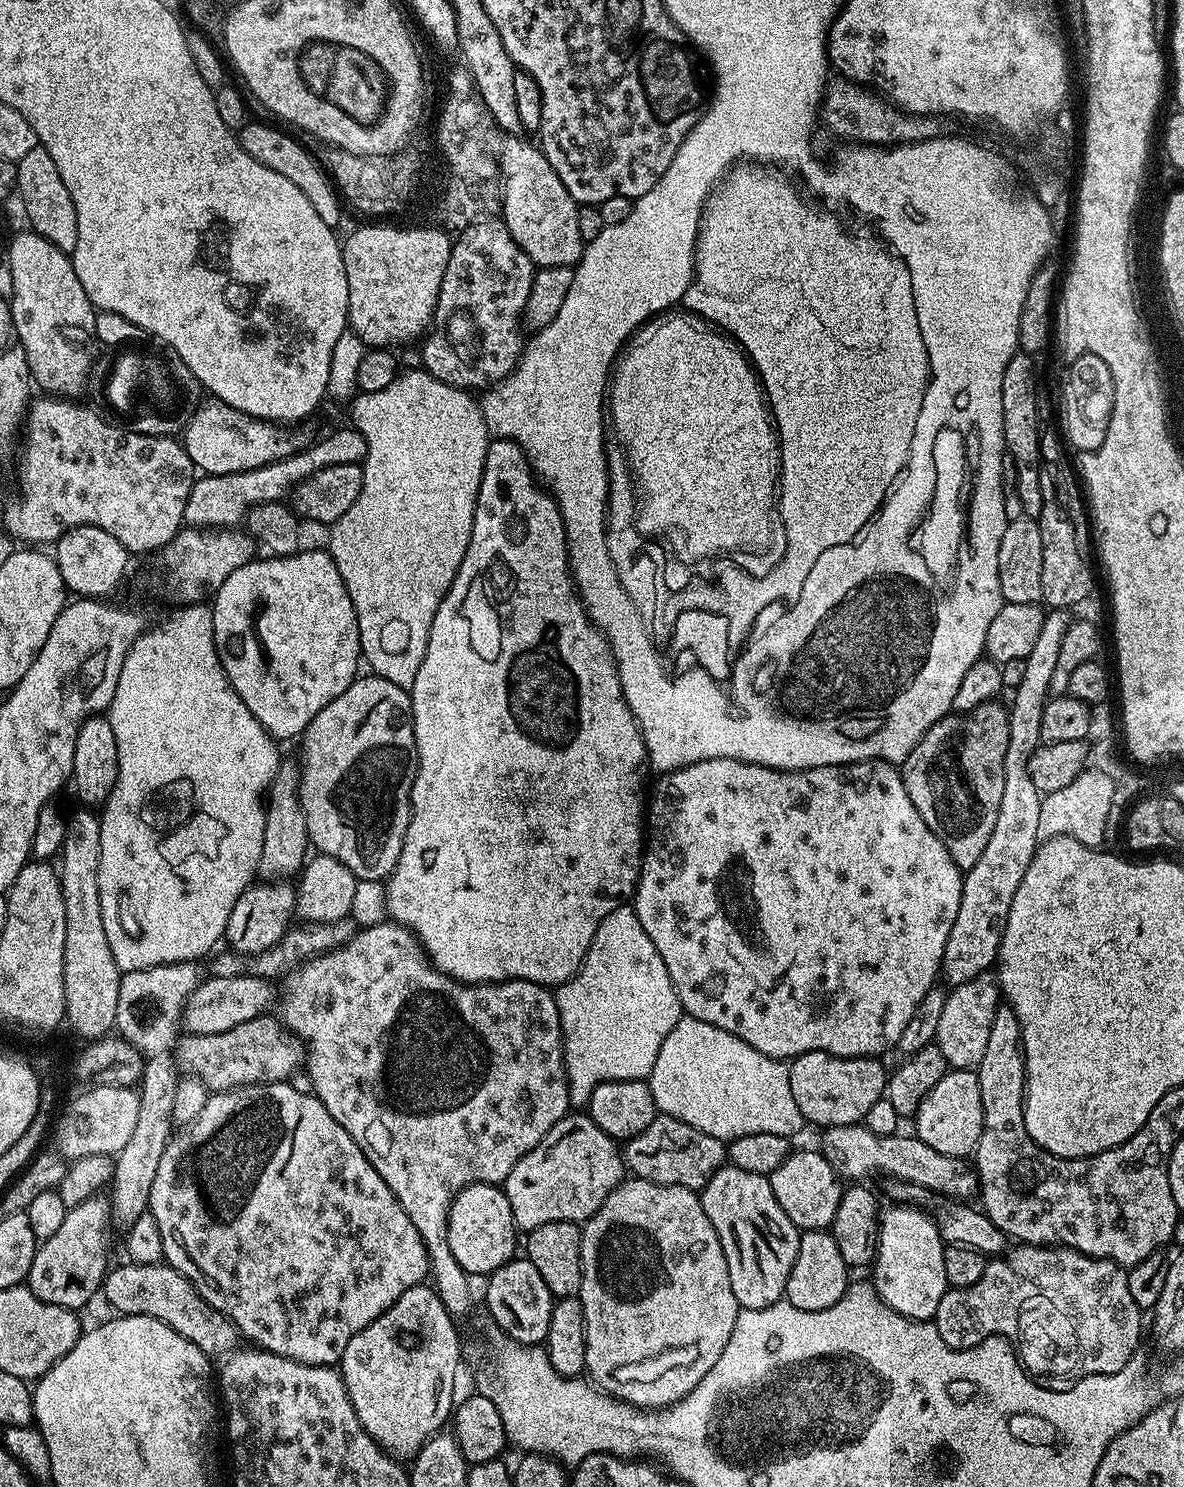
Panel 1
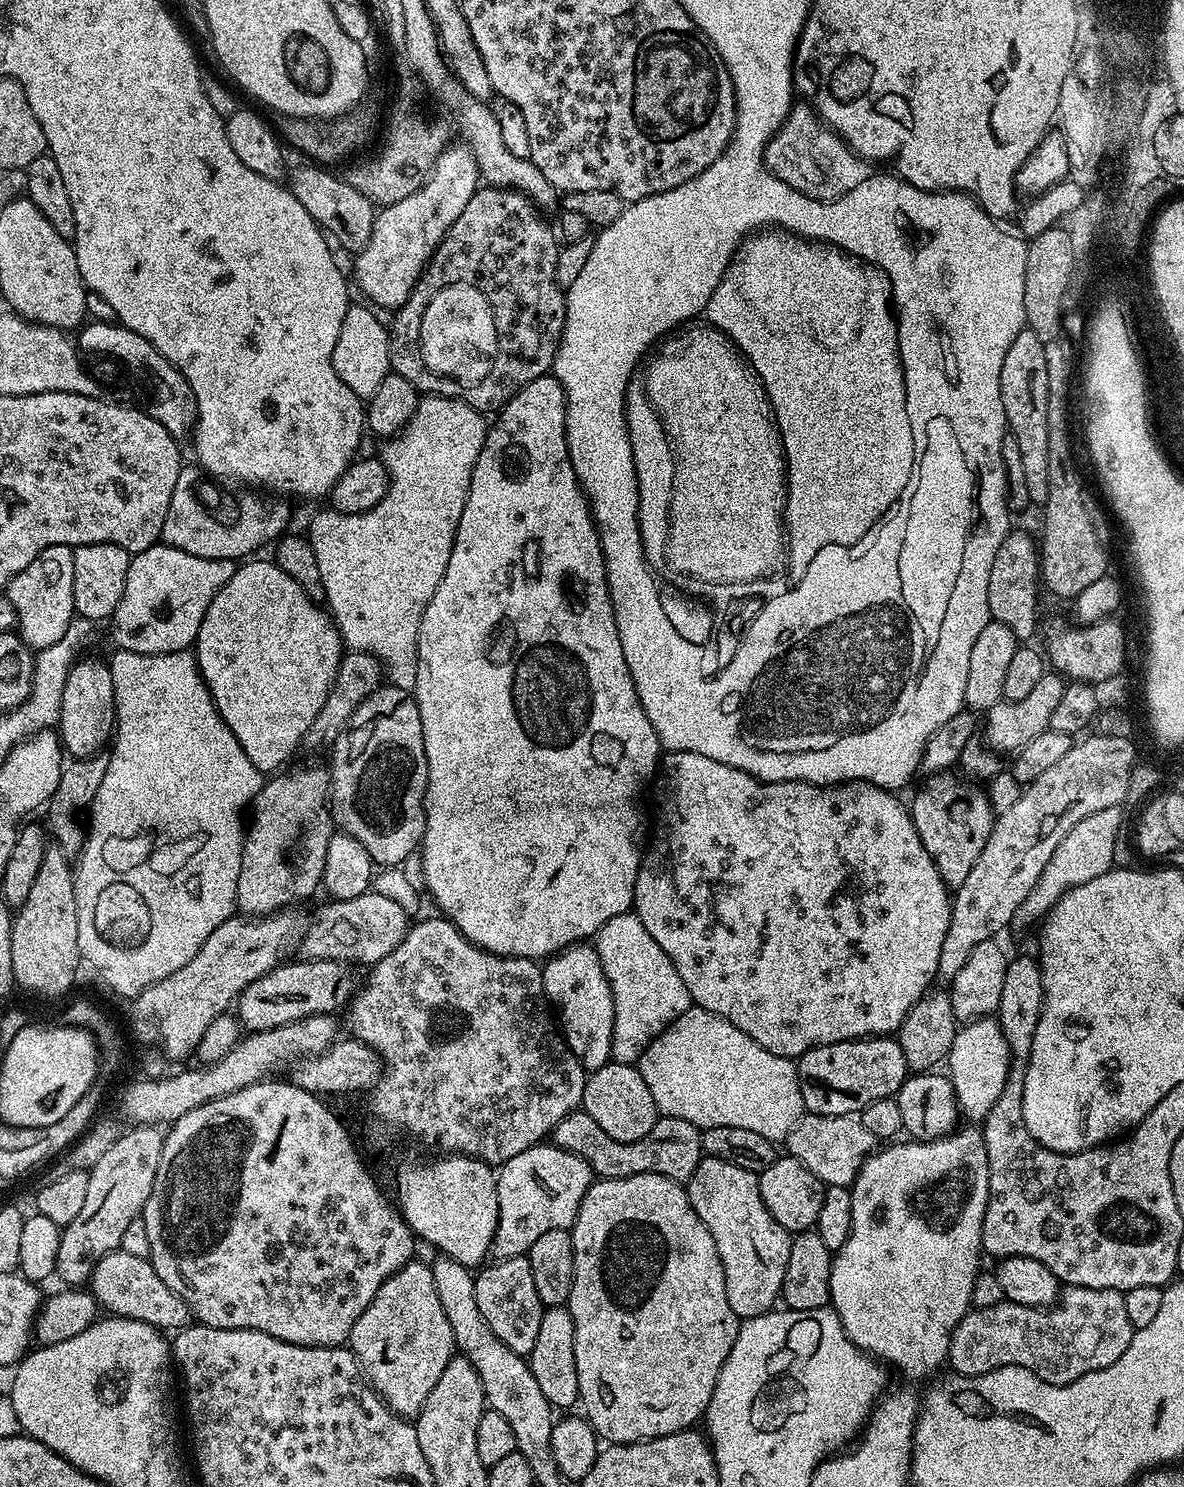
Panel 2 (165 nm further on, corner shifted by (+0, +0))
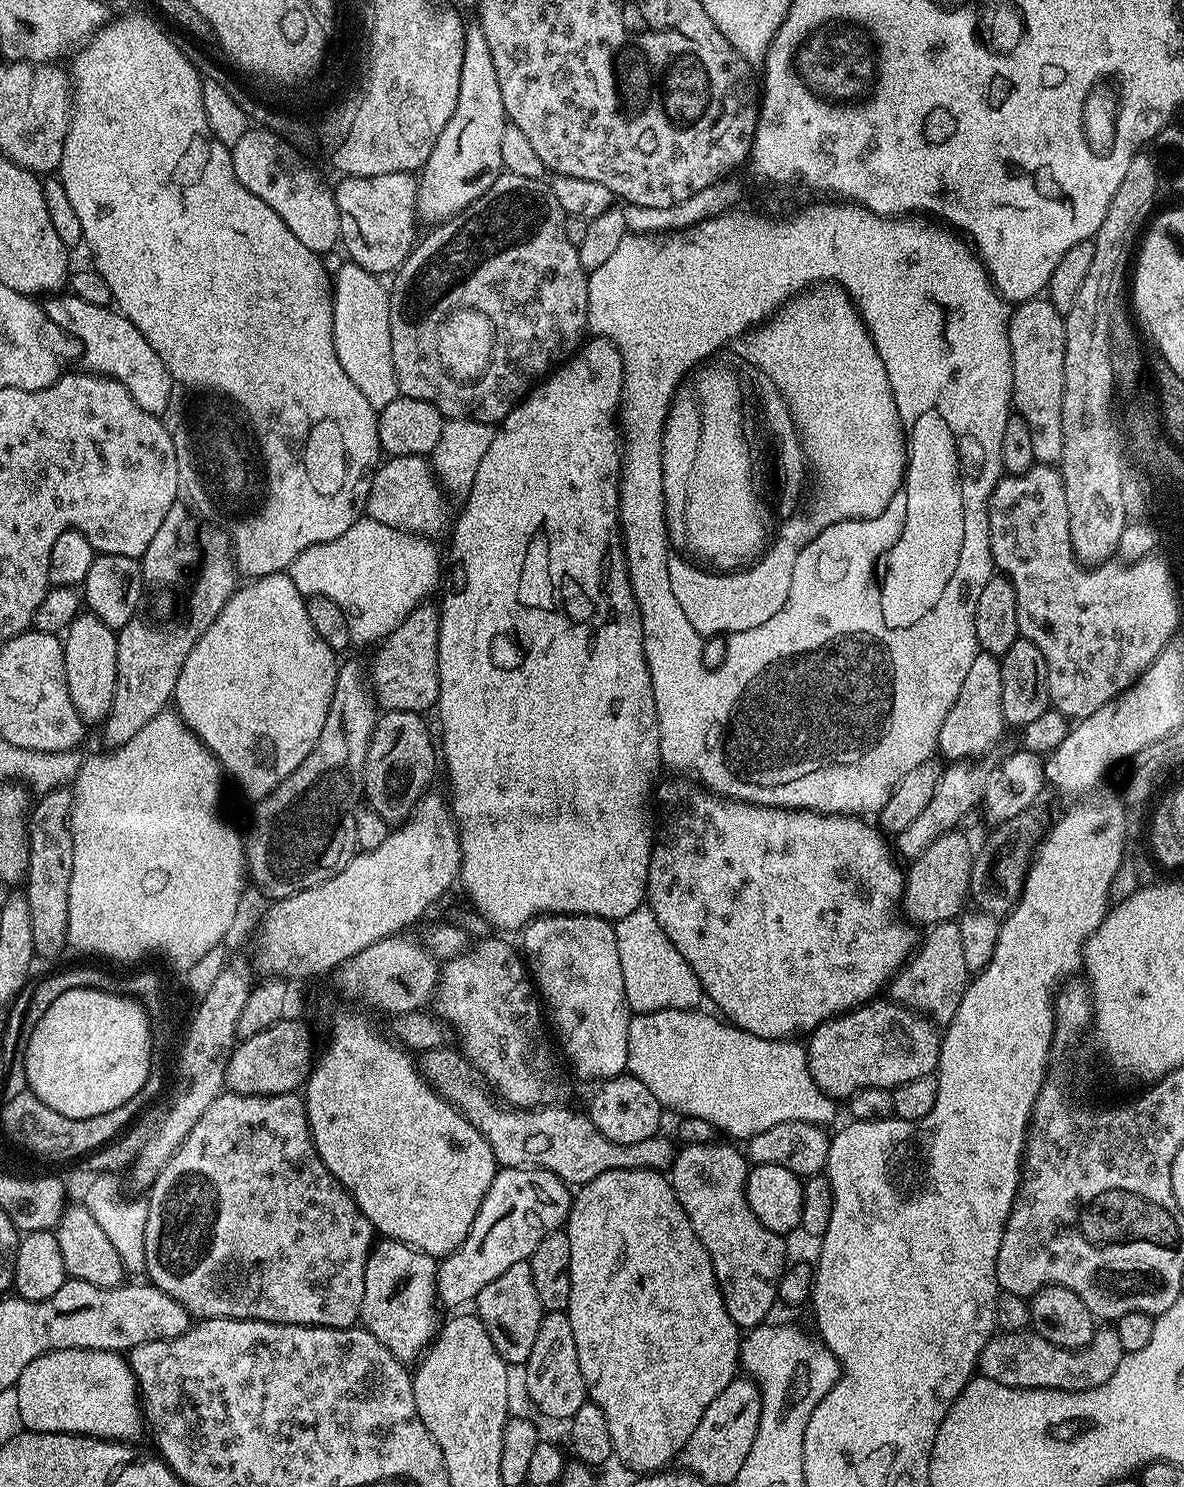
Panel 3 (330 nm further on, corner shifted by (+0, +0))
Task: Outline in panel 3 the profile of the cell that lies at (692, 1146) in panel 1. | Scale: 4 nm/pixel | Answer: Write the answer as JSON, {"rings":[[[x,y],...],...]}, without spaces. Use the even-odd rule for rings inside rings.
{"rings":[[[455,1047],[437,1048],[425,1055],[422,1060],[422,1071],[428,1083],[445,1096],[450,1103],[464,1116],[467,1116],[479,1132],[486,1138],[490,1150],[494,1154],[500,1168],[545,1168],[562,1178],[569,1186],[579,1186],[598,1178],[598,1174],[606,1174],[610,1170],[626,1170],[627,1168],[651,1168],[653,1170],[668,1170],[676,1158],[677,1145],[657,1134],[650,1138],[642,1138],[642,1142],[619,1144],[594,1126],[594,1122],[583,1111],[571,1112],[565,1106],[545,1106],[542,1108],[513,1108],[501,1102],[490,1091],[485,1079],[476,1071],[472,1061],[462,1055]]]}

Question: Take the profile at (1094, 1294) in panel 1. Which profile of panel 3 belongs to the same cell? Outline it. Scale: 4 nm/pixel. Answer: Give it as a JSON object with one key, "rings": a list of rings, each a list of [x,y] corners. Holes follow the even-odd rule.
{"rings":[[[1100,1326],[1092,1335],[1092,1340],[1085,1348],[1059,1348],[1053,1344],[1048,1344],[1046,1338],[1031,1330],[1022,1332],[1010,1332],[1007,1330],[997,1331],[986,1342],[986,1346],[980,1355],[978,1365],[979,1375],[984,1376],[987,1380],[998,1382],[1002,1386],[1011,1388],[1053,1388],[1063,1392],[1081,1392],[1087,1388],[1097,1388],[1102,1386],[1118,1370],[1118,1362],[1122,1362],[1125,1357],[1122,1350],[1122,1344],[1118,1342],[1118,1334],[1115,1327]]]}

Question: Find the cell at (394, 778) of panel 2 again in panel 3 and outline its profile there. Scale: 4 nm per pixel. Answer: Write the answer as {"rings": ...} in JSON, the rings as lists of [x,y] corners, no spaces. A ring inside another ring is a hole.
{"rings":[[[385,711],[376,721],[376,729],[372,731],[368,753],[364,759],[362,777],[364,776],[364,796],[367,807],[382,814],[389,826],[399,826],[407,820],[410,813],[416,809],[420,797],[429,791],[432,775],[438,772],[438,748],[434,736],[428,733],[428,724],[419,712],[389,712]]]}

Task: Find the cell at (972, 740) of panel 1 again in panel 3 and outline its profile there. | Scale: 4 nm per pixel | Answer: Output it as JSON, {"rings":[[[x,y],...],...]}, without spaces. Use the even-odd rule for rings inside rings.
{"rings":[[[955,830],[942,834],[919,857],[911,861],[910,866],[912,866],[912,869],[907,869],[904,878],[902,912],[913,925],[919,926],[919,924],[924,924],[923,926],[931,926],[933,924],[946,924],[955,921],[965,911],[964,899],[969,899],[972,887],[974,848],[972,852],[971,842],[961,832],[960,830]]]}

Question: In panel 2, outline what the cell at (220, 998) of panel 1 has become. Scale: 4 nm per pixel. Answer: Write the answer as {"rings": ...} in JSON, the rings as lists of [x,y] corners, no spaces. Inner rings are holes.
{"rings":[[[298,958],[294,964],[281,963],[262,978],[250,982],[238,997],[238,1019],[249,1033],[265,1032],[283,1024],[293,1024],[311,1016],[327,1016],[336,1007],[347,1005],[354,995],[349,970],[338,961]]]}

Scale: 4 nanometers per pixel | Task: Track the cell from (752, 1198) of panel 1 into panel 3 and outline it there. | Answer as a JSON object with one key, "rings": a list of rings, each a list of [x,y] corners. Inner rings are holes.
{"rings":[[[713,1142],[711,1144],[686,1144],[677,1151],[676,1158],[672,1162],[670,1169],[670,1179],[672,1181],[672,1189],[678,1198],[678,1202],[682,1202],[682,1210],[686,1210],[686,1214],[690,1218],[690,1226],[694,1226],[694,1234],[698,1234],[698,1238],[702,1242],[702,1246],[706,1246],[706,1254],[710,1254],[710,1262],[714,1266],[714,1274],[716,1281],[720,1287],[722,1298],[726,1302],[726,1310],[730,1314],[730,1318],[734,1318],[737,1328],[741,1330],[751,1330],[759,1328],[761,1324],[769,1319],[768,1316],[772,1312],[772,1307],[777,1307],[778,1293],[780,1291],[780,1276],[783,1274],[786,1261],[789,1259],[788,1248],[784,1245],[785,1237],[779,1232],[770,1230],[766,1226],[762,1226],[762,1222],[758,1222],[758,1218],[754,1214],[754,1210],[750,1210],[750,1202],[746,1198],[746,1182],[748,1181],[748,1173],[750,1171],[749,1161],[746,1159],[745,1153],[735,1148],[737,1145],[732,1142],[724,1142],[728,1144],[719,1144]]]}

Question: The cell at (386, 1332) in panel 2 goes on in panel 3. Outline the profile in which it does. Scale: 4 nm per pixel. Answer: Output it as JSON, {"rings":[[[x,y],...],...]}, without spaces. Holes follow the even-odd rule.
{"rings":[[[381,1239],[368,1256],[366,1290],[362,1294],[359,1323],[367,1328],[370,1334],[374,1334],[374,1338],[378,1338],[378,1342],[382,1342],[382,1346],[386,1346],[390,1354],[394,1354],[394,1358],[405,1362],[419,1361],[442,1327],[441,1309],[438,1307],[436,1294],[437,1267],[437,1257],[427,1256],[426,1253],[411,1248],[409,1244],[403,1244],[401,1240]]]}

